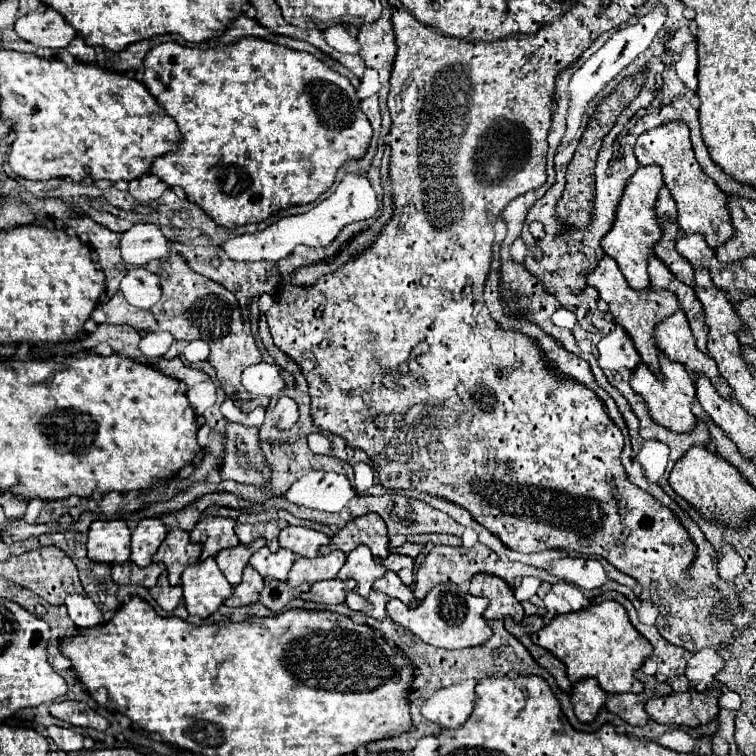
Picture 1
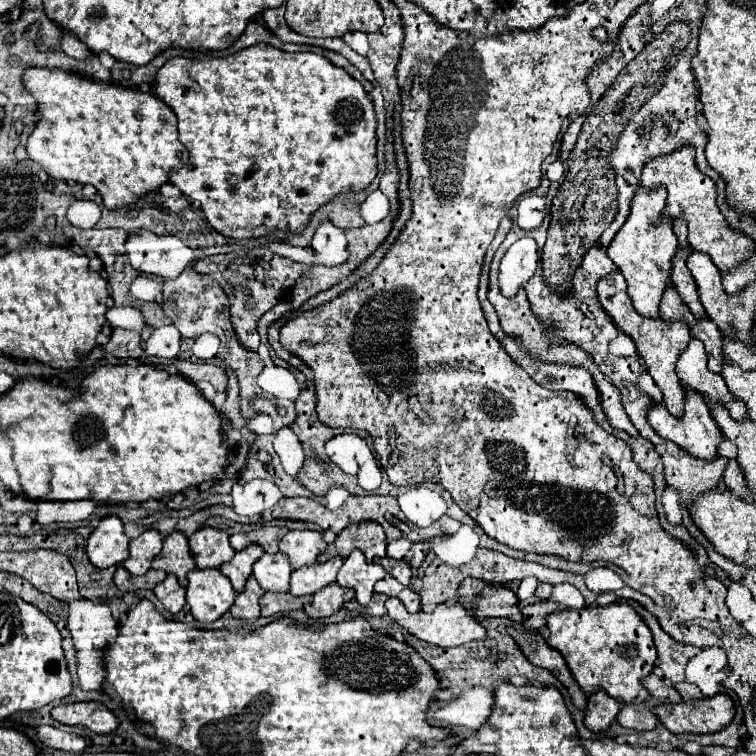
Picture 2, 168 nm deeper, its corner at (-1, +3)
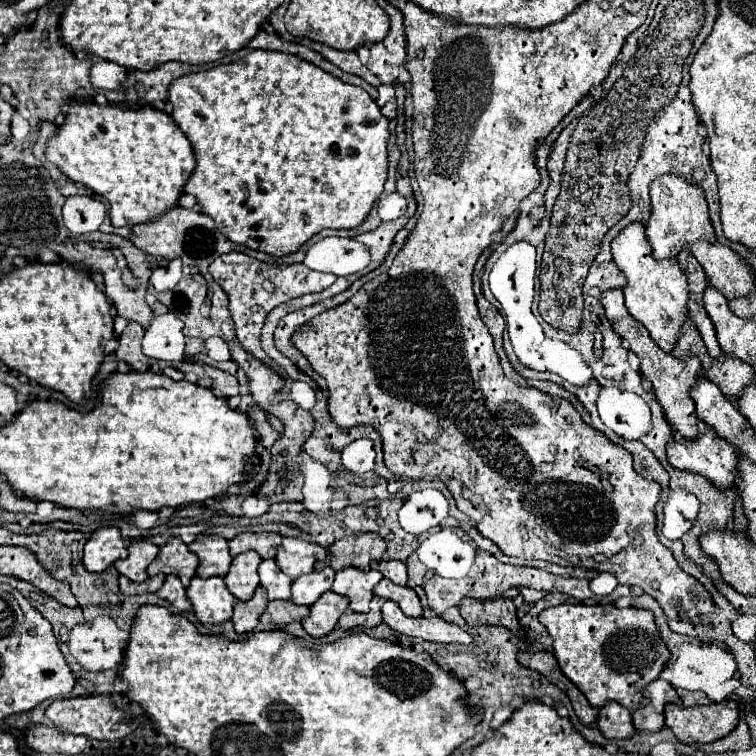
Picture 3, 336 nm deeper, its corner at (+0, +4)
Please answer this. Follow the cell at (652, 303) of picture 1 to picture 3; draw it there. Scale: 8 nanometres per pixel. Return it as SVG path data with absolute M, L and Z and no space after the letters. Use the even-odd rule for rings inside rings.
M609 288L607 292L603 292L603 300L601 300L603 308L605 308L605 314L607 314L607 320L611 322L613 330L629 344L629 348L639 356L641 360L641 374L651 380L653 384L653 392L655 392L655 398L659 400L659 404L663 406L663 412L665 412L665 418L675 424L677 432L685 438L685 440L691 440L699 434L699 428L697 428L697 414L695 414L695 402L691 400L689 396L689 388L691 384L695 384L697 380L697 374L701 370L701 362L695 354L687 354L687 358L675 358L673 354L669 352L663 352L659 348L659 344L655 344L649 336L649 332L643 328L643 324L639 324L625 308L625 300L623 300L623 290L619 288Z

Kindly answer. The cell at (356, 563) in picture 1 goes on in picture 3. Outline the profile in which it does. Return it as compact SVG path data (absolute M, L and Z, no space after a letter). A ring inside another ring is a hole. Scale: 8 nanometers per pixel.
M343 568L337 572L333 588L337 594L343 594L349 598L349 606L355 612L367 612L369 602L373 598L373 586L383 578L379 570L369 570L363 572L359 568Z

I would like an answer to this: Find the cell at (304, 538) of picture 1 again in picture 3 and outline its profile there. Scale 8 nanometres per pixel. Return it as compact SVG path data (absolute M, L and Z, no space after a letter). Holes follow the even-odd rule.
M283 538L279 552L275 560L279 562L279 568L291 578L299 578L301 574L307 574L313 570L317 560L327 558L327 548L307 542L303 538Z

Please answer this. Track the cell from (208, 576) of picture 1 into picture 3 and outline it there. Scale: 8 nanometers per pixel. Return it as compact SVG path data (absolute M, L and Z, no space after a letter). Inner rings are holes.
M193 576L187 588L187 598L191 600L193 612L201 624L221 624L229 620L237 602L221 576Z

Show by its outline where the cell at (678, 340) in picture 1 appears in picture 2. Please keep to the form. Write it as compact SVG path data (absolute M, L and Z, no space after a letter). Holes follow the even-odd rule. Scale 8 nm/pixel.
M696 339L690 341L686 351L680 355L676 373L684 387L696 393L702 393L702 397L710 405L716 405L716 403L724 405L736 421L746 419L746 405L742 401L736 401L736 397L730 395L722 375L712 373L706 367L706 351L704 351L704 345L700 345L700 341Z

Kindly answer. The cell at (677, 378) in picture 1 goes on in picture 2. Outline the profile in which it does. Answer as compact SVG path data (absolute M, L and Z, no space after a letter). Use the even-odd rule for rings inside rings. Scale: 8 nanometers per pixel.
M686 393L686 405L684 405L684 417L680 417L680 419L676 419L676 417L672 417L670 413L668 413L668 409L664 407L664 403L660 403L660 405L652 405L650 407L650 411L648 411L648 421L650 421L650 425L654 427L654 431L660 435L660 437L664 437L664 439L668 439L668 441L672 441L672 443L676 443L680 449L684 449L686 453L690 453L692 457L698 457L698 459L704 459L704 461L714 461L716 457L718 457L718 445L722 443L722 433L720 433L720 427L716 425L716 421L714 421L714 417L710 415L710 409L708 409L708 405L704 403L704 399L702 399L702 395L700 393Z

